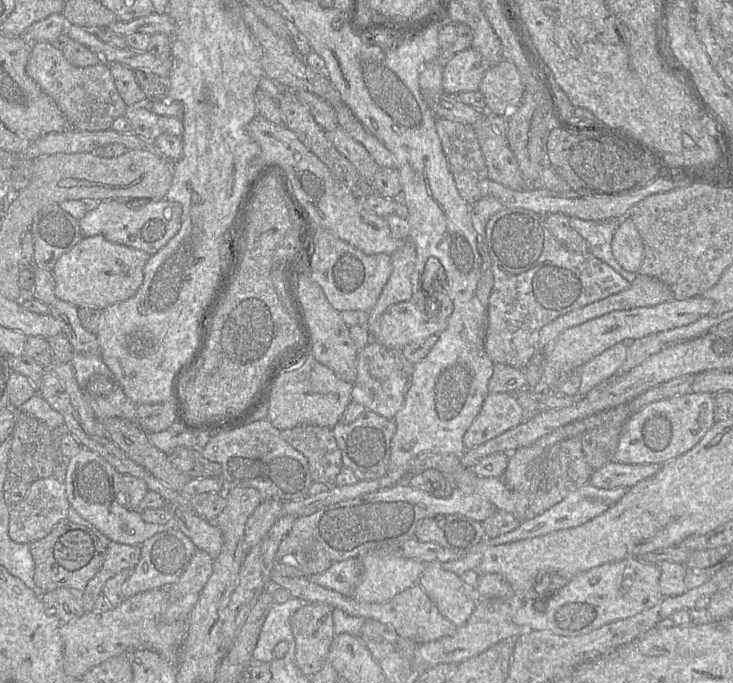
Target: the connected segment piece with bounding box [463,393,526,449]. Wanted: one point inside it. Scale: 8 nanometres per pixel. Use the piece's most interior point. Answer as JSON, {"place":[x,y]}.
{"place":[500,412]}

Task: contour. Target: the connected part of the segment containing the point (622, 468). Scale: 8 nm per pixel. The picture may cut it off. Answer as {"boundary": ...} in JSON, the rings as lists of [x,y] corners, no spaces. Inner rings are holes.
{"boundary":[[[612,460],[593,471],[589,483],[603,489],[632,487],[653,476],[663,464],[625,464]]]}

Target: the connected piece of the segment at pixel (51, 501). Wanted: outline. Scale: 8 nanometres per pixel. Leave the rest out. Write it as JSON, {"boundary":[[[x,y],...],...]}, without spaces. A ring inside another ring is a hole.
{"boundary":[[[51,476],[31,483],[27,496],[21,502],[9,507],[10,539],[20,544],[31,544],[47,536],[60,521],[67,519],[70,504],[66,497],[64,482]]]}

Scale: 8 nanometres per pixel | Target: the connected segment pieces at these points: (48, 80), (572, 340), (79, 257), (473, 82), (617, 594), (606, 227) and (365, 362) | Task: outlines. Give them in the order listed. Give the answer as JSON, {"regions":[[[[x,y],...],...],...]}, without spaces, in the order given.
{"regions":[[[[39,42],[31,46],[31,51],[26,66],[27,74],[54,100],[68,120],[70,128],[80,131],[108,130],[111,129],[115,119],[124,116],[127,105],[116,89],[109,64],[101,62],[94,66],[74,66],[65,59],[61,45],[56,43]]],[[[697,295],[685,300],[673,299],[656,306],[612,311],[580,325],[570,327],[564,330],[548,349],[543,352],[542,373],[532,391],[534,393],[550,391],[554,387],[562,367],[565,365],[579,368],[604,350],[622,342],[626,338],[636,340],[691,324],[708,315],[713,307],[714,301],[712,299],[706,298],[703,295]]],[[[103,236],[84,237],[56,262],[52,270],[55,295],[77,307],[105,308],[125,301],[142,285],[144,267],[150,257],[144,251],[112,243]]],[[[472,47],[453,54],[443,64],[444,91],[452,95],[478,91],[481,80],[490,67],[482,55]]],[[[636,557],[604,563],[574,575],[545,602],[541,610],[536,609],[531,600],[512,602],[511,619],[524,630],[549,630],[563,636],[586,634],[607,623],[634,616],[658,604],[664,597],[659,587],[660,573],[657,564],[644,563]]],[[[577,217],[569,218],[571,227],[586,240],[589,249],[588,253],[609,265],[632,284],[638,273],[623,269],[612,254],[612,238],[620,220],[606,219],[603,221],[591,221]]],[[[371,340],[358,353],[357,378],[353,384],[351,400],[385,418],[393,419],[404,404],[409,379],[397,364],[392,350]]]]}

